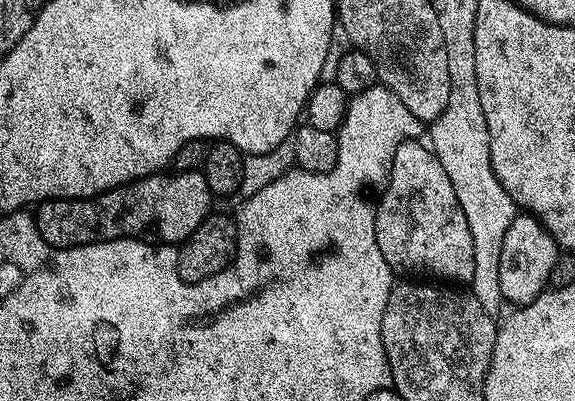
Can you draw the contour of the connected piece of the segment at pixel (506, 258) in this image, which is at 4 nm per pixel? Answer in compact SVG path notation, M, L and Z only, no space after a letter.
M517 213L504 234L500 250L499 285L503 301L512 302L515 307L528 306L547 287L559 253L558 243L534 215Z

